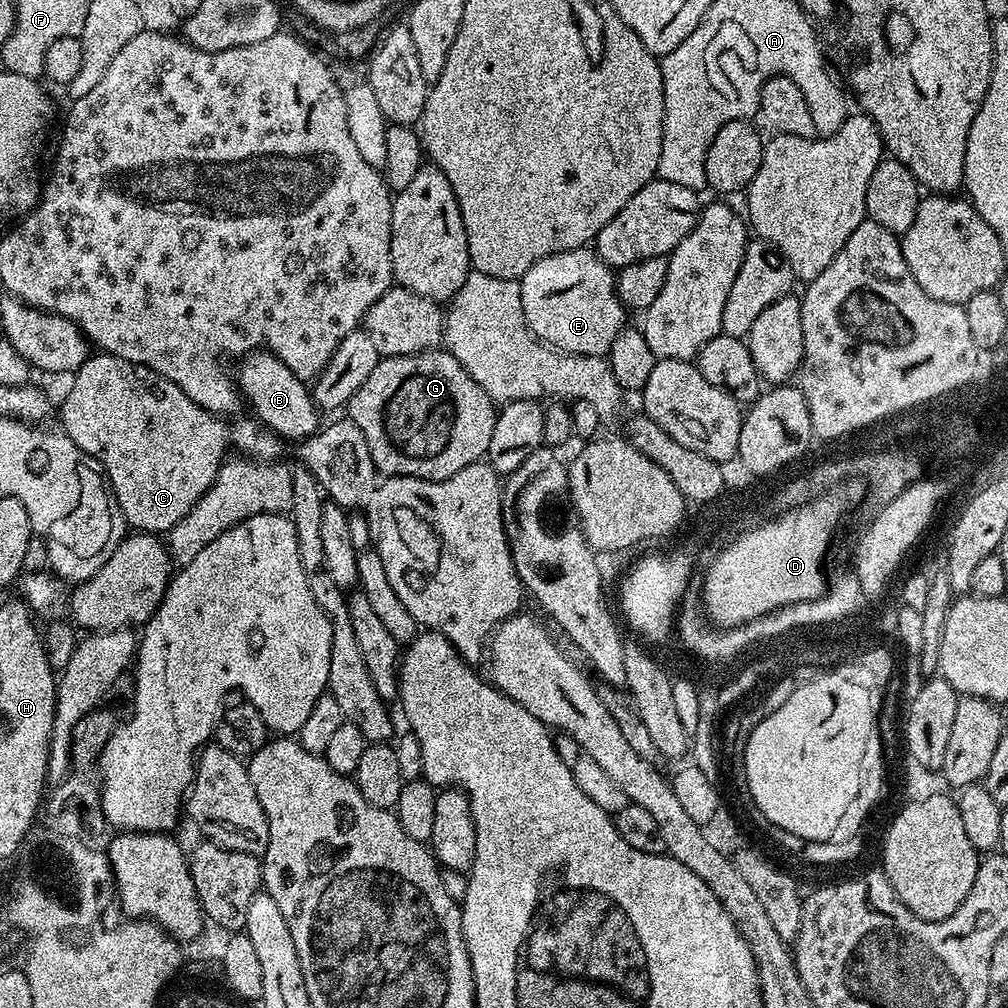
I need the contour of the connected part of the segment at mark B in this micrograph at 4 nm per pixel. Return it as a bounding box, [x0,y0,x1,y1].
[234,350,321,442]

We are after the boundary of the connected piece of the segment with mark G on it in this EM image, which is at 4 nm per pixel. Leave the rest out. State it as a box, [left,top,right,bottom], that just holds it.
[346,350,497,481]

